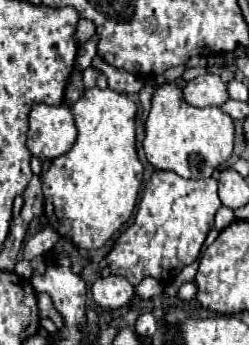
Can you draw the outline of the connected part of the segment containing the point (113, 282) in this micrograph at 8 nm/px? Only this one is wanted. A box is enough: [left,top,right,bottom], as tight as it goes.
[91,276,135,308]

